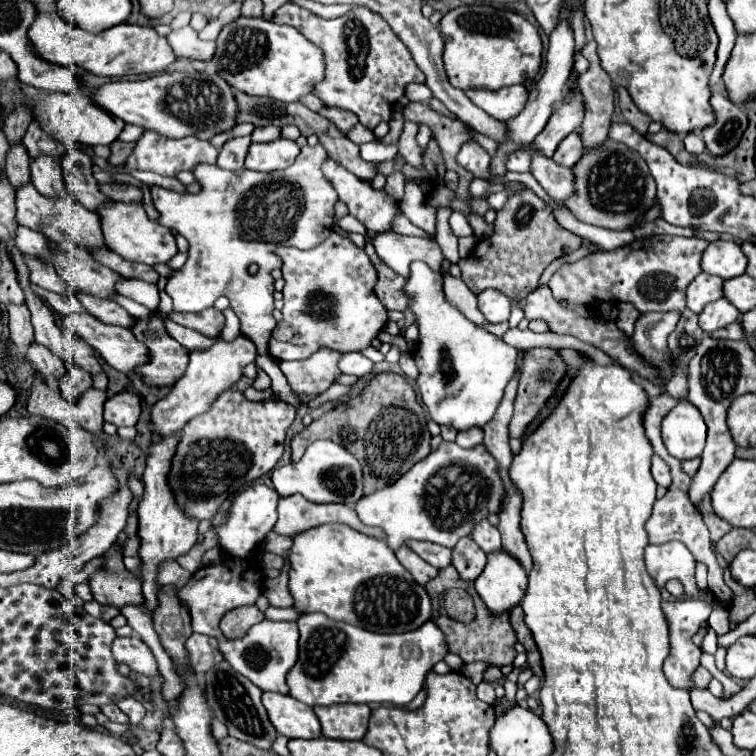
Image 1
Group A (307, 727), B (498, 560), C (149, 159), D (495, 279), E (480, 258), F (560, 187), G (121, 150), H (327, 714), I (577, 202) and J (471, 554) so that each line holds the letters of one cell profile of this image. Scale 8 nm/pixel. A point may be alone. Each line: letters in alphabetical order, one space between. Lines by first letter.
A
B
C
D E
F
G
H
I
J

